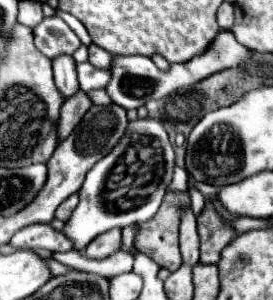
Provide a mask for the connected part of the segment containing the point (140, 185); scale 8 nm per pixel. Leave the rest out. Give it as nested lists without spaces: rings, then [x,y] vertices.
[[[135,120],[129,122],[127,132],[119,144],[103,158],[91,172],[79,190],[79,204],[67,220],[63,234],[71,240],[73,250],[83,250],[93,238],[111,230],[127,228],[137,222],[145,222],[155,216],[163,202],[163,194],[171,184],[175,168],[173,146],[161,120]]]

